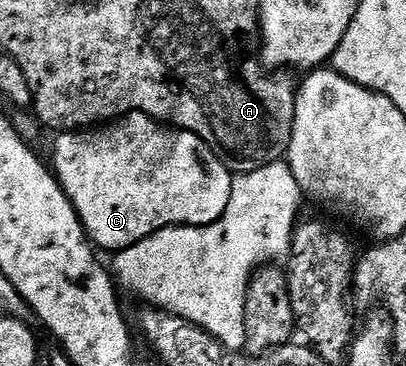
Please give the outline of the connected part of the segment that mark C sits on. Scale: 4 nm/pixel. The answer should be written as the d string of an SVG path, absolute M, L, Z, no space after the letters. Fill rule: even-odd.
M126 114L108 124L76 132L61 132L54 138L57 139L53 142L52 169L69 202L77 209L77 217L81 219L81 225L85 227L85 233L94 247L102 246L105 250L120 252L156 234L158 230L168 230L171 226L210 226L211 223L219 221L229 203L234 175L222 164L221 155L215 153L199 136L188 134L186 130L170 128L168 125L156 122L154 118L148 118L145 114Z

